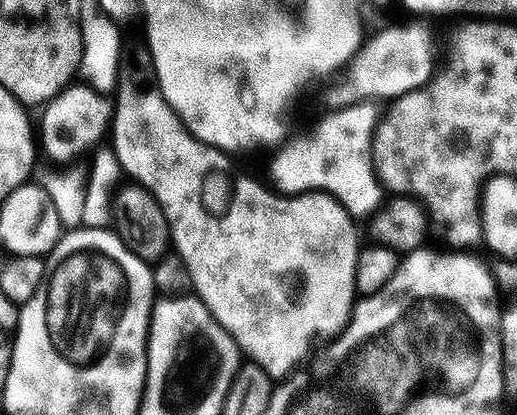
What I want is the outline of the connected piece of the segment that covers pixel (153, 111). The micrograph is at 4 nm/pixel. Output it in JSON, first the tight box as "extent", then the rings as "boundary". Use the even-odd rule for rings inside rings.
{"extent":[110,56,362,379],"boundary":[[[147,56],[140,57],[137,61],[125,60],[118,74],[112,106],[110,147],[118,159],[121,170],[127,176],[129,173],[132,176],[129,178],[135,184],[150,191],[150,195],[154,195],[154,199],[162,207],[168,224],[171,248],[180,256],[182,263],[186,263],[186,268],[190,270],[190,279],[195,296],[199,297],[201,303],[211,311],[217,323],[236,340],[236,346],[240,349],[241,354],[258,367],[262,367],[262,371],[266,371],[266,375],[270,375],[273,379],[284,379],[280,377],[294,372],[307,359],[308,352],[311,351],[315,341],[320,341],[323,337],[335,339],[348,326],[348,321],[352,317],[352,307],[358,300],[356,268],[358,267],[358,255],[362,248],[362,240],[360,241],[359,235],[356,234],[357,222],[345,211],[344,204],[336,200],[331,193],[323,191],[298,193],[292,196],[277,195],[271,188],[268,190],[266,186],[259,185],[254,178],[247,177],[244,173],[236,173],[235,167],[232,166],[233,158],[223,149],[215,149],[213,145],[207,145],[198,140],[185,127],[180,116],[172,110],[170,103],[166,103],[160,85],[156,82],[156,69]]]}

